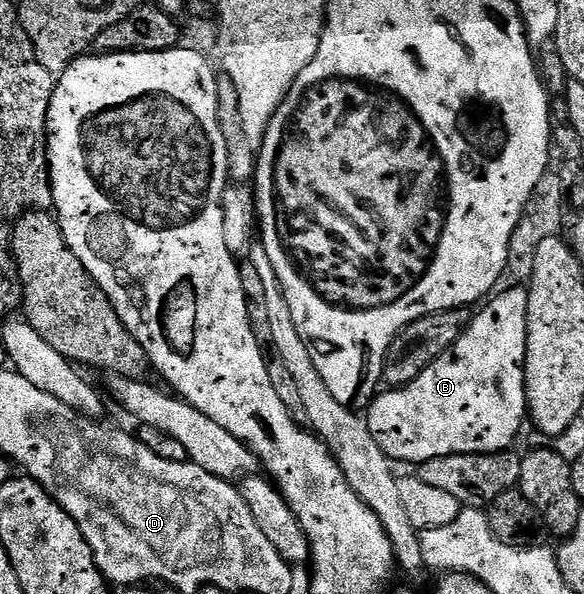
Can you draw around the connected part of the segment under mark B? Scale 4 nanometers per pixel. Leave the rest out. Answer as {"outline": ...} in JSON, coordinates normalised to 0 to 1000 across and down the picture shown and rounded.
{"outline":[[[878,483],[885,485],[872,485],[866,492],[853,490],[829,513],[832,519],[812,530],[786,576],[779,576],[779,582],[772,582],[765,596],[738,609],[738,616],[731,616],[724,630],[711,636],[711,643],[695,646],[690,653],[654,658],[632,682],[632,722],[642,744],[649,744],[668,774],[688,774],[693,781],[712,785],[738,771],[759,771],[772,764],[834,764],[863,761],[880,753],[878,739],[890,731],[892,712],[901,712],[902,707],[899,577],[906,493],[897,483]]]}

